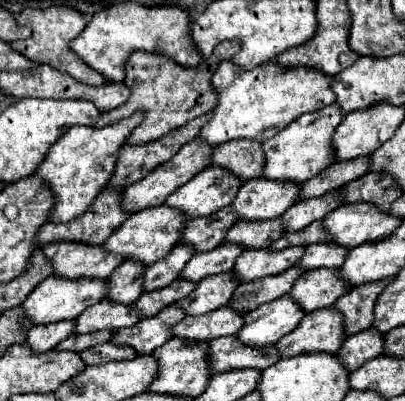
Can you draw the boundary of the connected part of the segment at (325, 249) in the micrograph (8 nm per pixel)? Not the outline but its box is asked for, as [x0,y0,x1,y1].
[299,242,349,270]

